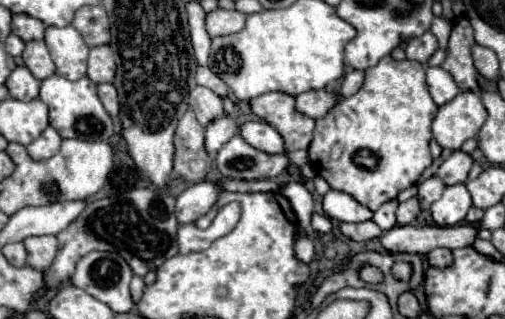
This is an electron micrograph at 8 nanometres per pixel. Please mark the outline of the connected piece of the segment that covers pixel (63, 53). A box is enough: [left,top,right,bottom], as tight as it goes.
[46,25,90,81]

